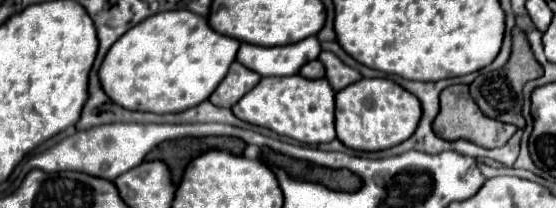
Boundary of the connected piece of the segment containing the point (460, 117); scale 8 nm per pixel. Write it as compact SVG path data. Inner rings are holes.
M455 84L441 92L441 110L439 110L437 118L433 120L433 132L445 140L465 138L483 148L499 148L509 142L509 138L517 132L517 128L513 124L503 124L503 122L483 116L483 112L479 110L479 106L475 104L475 100L469 94L469 86Z

